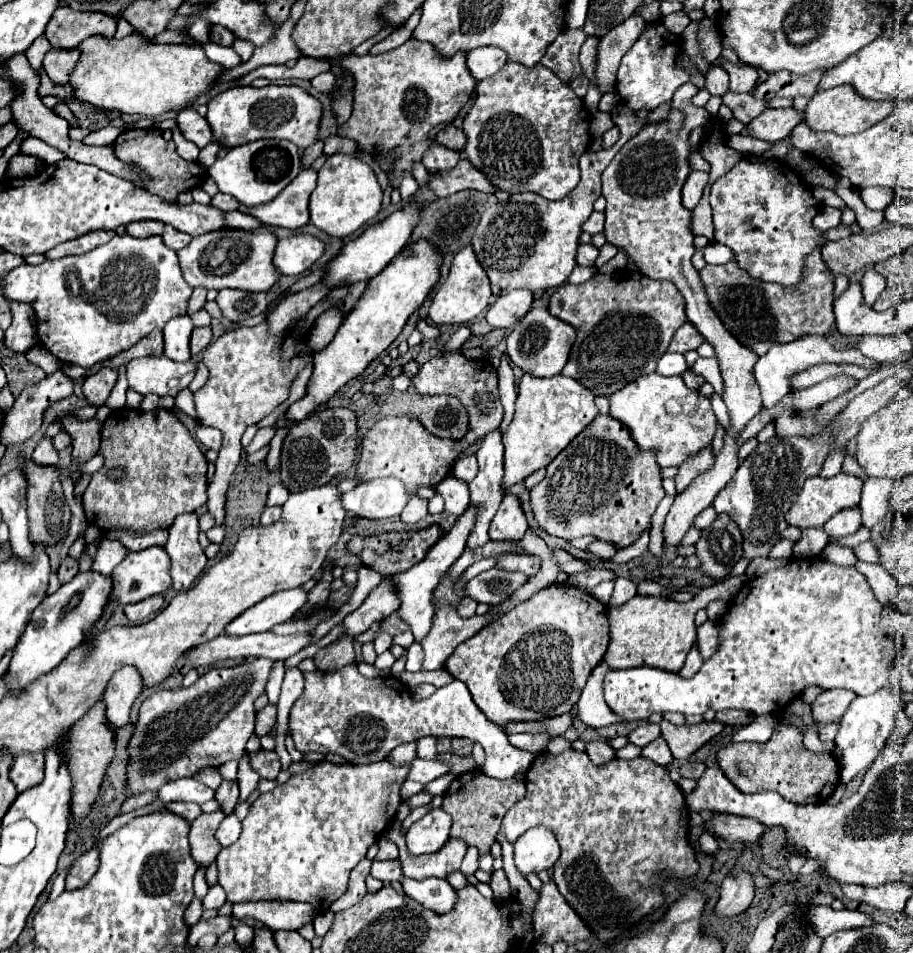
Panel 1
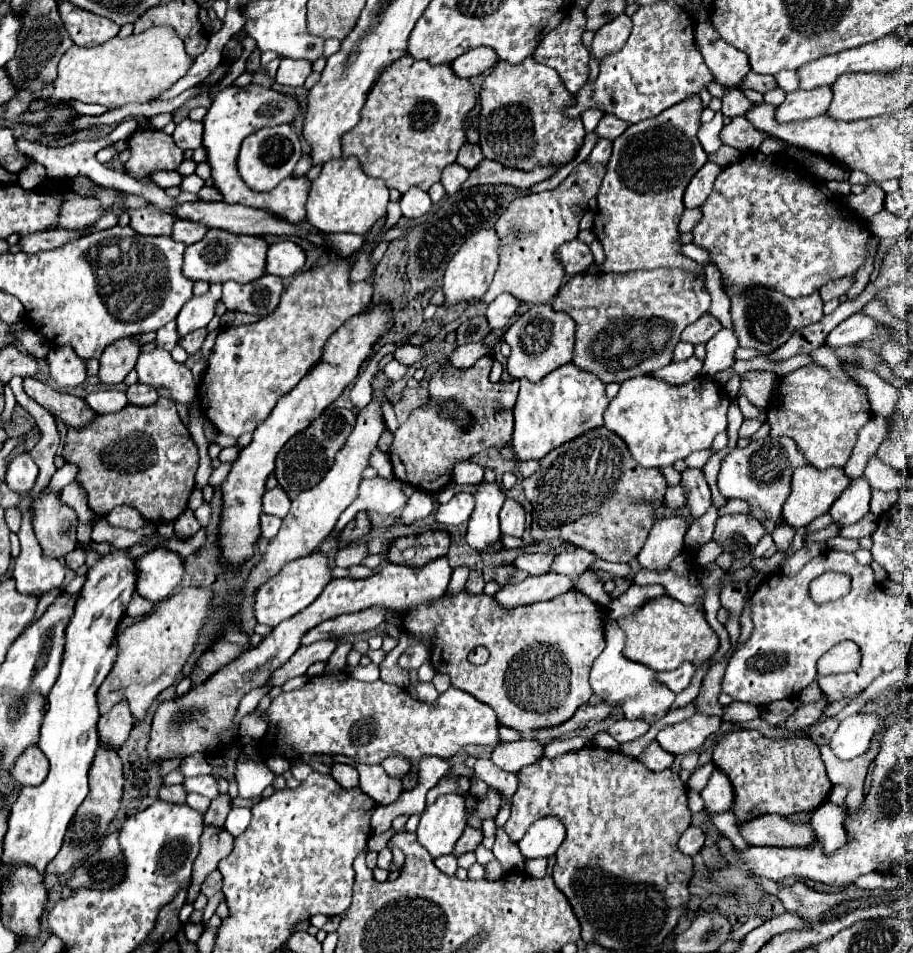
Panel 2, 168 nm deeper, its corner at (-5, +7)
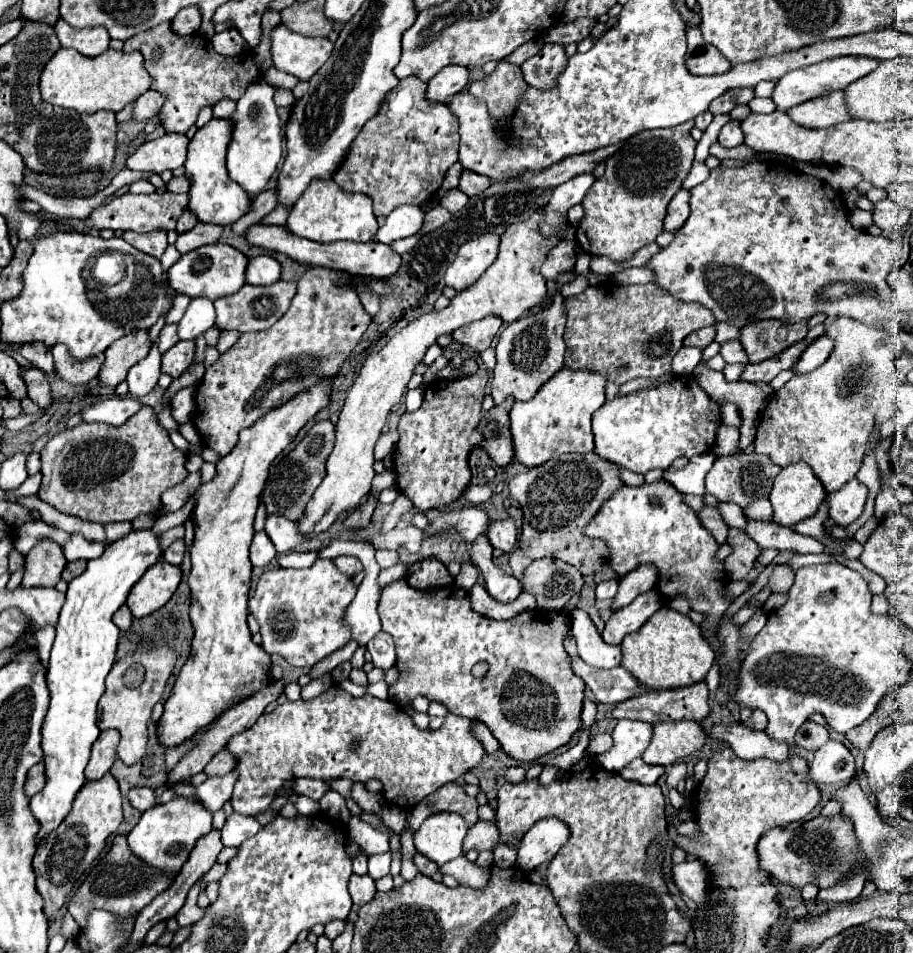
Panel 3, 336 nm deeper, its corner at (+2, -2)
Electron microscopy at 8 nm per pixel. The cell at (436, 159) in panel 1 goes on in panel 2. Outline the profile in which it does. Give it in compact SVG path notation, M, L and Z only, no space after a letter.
M457 163L449 165L449 167L443 171L443 177L441 177L441 183L443 183L447 195L455 195L455 193L461 189L461 185L467 181L467 177L469 177L469 171L467 171L467 169L463 169L463 167L457 165Z

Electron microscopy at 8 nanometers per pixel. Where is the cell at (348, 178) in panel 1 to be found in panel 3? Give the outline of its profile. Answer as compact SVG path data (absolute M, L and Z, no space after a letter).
M316 178L294 204L286 226L300 238L314 242L370 242L378 232L378 222L372 210L372 198L366 194L348 194L336 186L334 180Z

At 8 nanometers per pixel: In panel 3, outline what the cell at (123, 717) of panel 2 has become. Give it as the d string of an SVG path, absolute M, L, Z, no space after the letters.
M104 730L98 736L98 740L92 746L90 762L86 766L86 778L88 780L98 780L112 768L112 764L116 760L118 742L120 742L118 730Z

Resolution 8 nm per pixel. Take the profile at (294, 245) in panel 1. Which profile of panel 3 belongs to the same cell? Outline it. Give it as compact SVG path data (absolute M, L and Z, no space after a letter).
M256 256L248 262L246 282L252 282L256 286L270 286L278 282L280 276L282 276L282 264L272 256Z

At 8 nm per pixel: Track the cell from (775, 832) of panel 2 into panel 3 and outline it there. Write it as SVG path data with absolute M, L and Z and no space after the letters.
M838 814L834 818L812 818L804 822L804 826L796 830L786 828L772 828L766 830L756 846L760 868L766 870L774 880L790 884L794 888L802 888L808 882L822 886L832 886L832 882L838 882L844 878L844 874L852 872L852 866L856 866L856 858L852 858L852 850L862 850L860 842L854 836L852 822Z

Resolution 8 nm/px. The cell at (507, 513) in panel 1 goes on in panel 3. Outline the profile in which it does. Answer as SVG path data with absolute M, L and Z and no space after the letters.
M512 518L506 520L494 520L488 530L488 540L494 548L500 548L502 552L510 552L516 544L516 524Z

